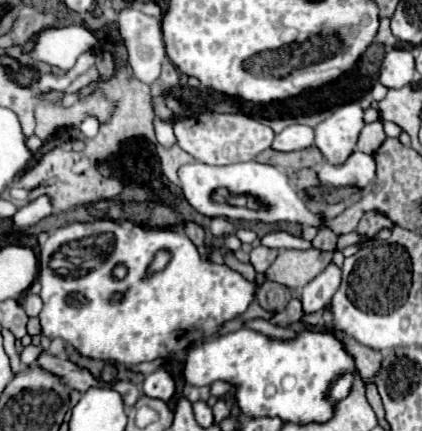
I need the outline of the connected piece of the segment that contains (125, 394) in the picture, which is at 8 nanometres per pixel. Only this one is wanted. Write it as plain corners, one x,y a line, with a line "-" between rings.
119,380
119,382
111,384
111,388
121,394
121,398
123,398
123,402
125,402
127,408
135,406
137,400
141,398
141,390
139,390
131,380

